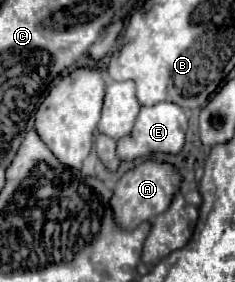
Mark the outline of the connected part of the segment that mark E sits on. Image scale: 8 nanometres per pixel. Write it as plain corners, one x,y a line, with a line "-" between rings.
163,101
163,103
157,103
153,107
141,107
133,131
117,141
117,155
119,155
121,161
145,159
151,153
175,155
183,149
185,131
187,131
187,115
179,105

